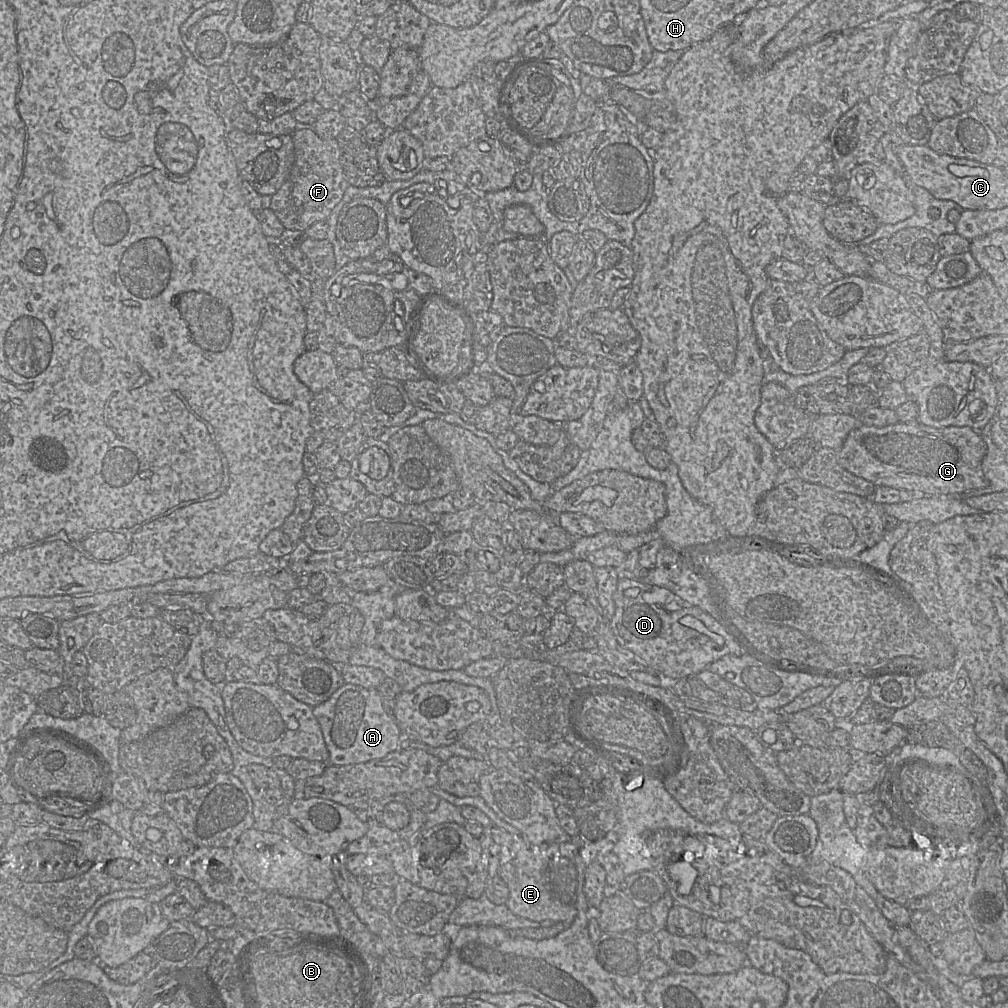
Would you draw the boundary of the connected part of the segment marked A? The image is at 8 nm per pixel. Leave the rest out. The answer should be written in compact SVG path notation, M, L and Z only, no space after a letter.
M344 683L329 699L313 707L329 752L328 764L344 766L380 759L401 747L401 730L386 713L377 689Z

